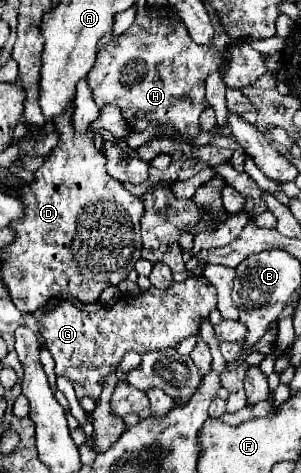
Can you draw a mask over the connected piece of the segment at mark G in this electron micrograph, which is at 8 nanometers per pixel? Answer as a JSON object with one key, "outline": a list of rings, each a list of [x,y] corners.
{"outline":[[[188,278],[184,282],[174,282],[172,288],[166,290],[150,286],[140,296],[120,296],[112,308],[100,308],[90,314],[70,300],[62,300],[56,310],[44,314],[40,334],[56,362],[54,372],[72,382],[78,398],[88,396],[98,400],[108,374],[116,370],[126,352],[134,350],[146,354],[174,348],[190,334],[196,334],[198,324],[208,318],[214,308],[216,288]]]}

